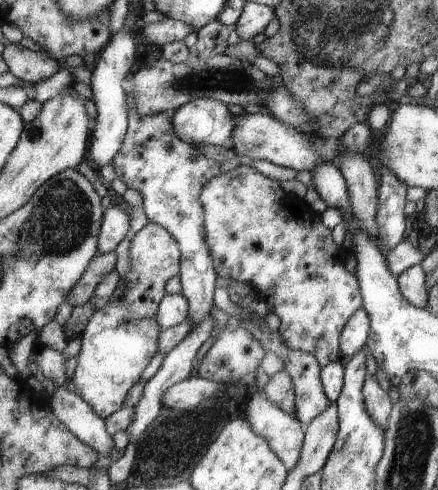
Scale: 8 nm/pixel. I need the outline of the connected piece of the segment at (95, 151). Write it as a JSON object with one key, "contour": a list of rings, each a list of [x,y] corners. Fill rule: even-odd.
{"contour":[[[122,27],[117,33],[111,35],[111,42],[97,56],[94,71],[92,72],[92,93],[94,94],[94,105],[96,106],[96,128],[91,139],[90,157],[100,168],[110,164],[112,159],[119,153],[123,140],[125,139],[128,122],[128,111],[126,106],[126,90],[130,78],[130,69],[136,59],[136,39],[132,31]]]}

